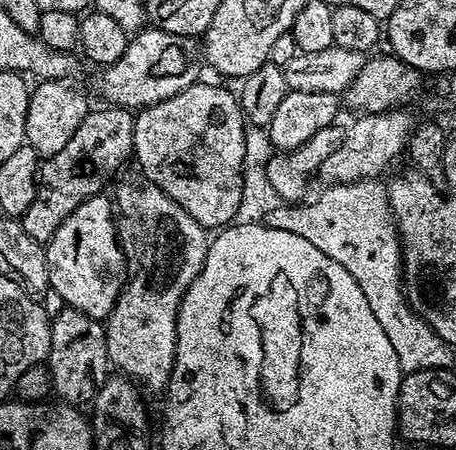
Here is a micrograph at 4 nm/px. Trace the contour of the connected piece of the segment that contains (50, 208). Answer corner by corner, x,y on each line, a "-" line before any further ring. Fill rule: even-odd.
127,108
93,109
78,124
78,132
70,136
62,152
53,158
43,159
36,183
36,195
30,208
20,217
22,228
33,240
46,244
62,228
62,224
86,200
97,197
108,181
121,173
124,161
133,157
134,124
133,111
-
113,177
113,178
112,178
-
112,178
112,179
111,179

